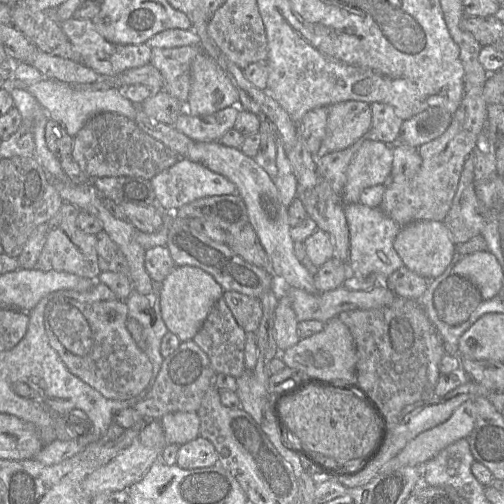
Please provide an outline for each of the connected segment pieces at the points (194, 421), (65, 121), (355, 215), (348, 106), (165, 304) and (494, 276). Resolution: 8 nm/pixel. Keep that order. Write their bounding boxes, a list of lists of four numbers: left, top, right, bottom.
[[159,412,200,445],[3,78,137,137],[344,202,404,283],[319,101,371,155],[159,266,224,342],[452,251,503,300]]

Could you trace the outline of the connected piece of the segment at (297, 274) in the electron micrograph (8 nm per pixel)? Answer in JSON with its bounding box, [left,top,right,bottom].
[187,142,319,294]

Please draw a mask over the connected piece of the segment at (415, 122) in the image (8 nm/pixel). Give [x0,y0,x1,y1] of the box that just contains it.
[396,108,453,147]

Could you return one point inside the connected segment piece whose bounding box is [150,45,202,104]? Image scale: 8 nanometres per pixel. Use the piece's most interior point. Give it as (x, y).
(174, 64)

